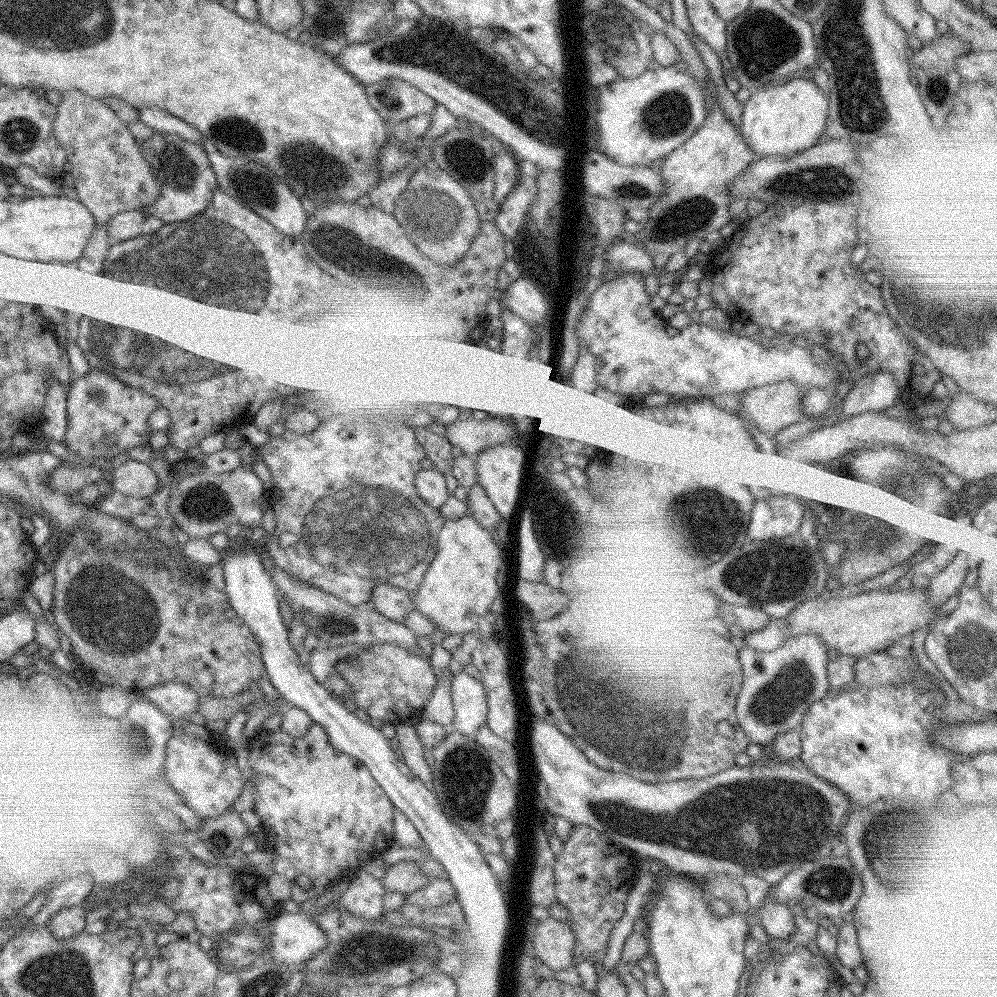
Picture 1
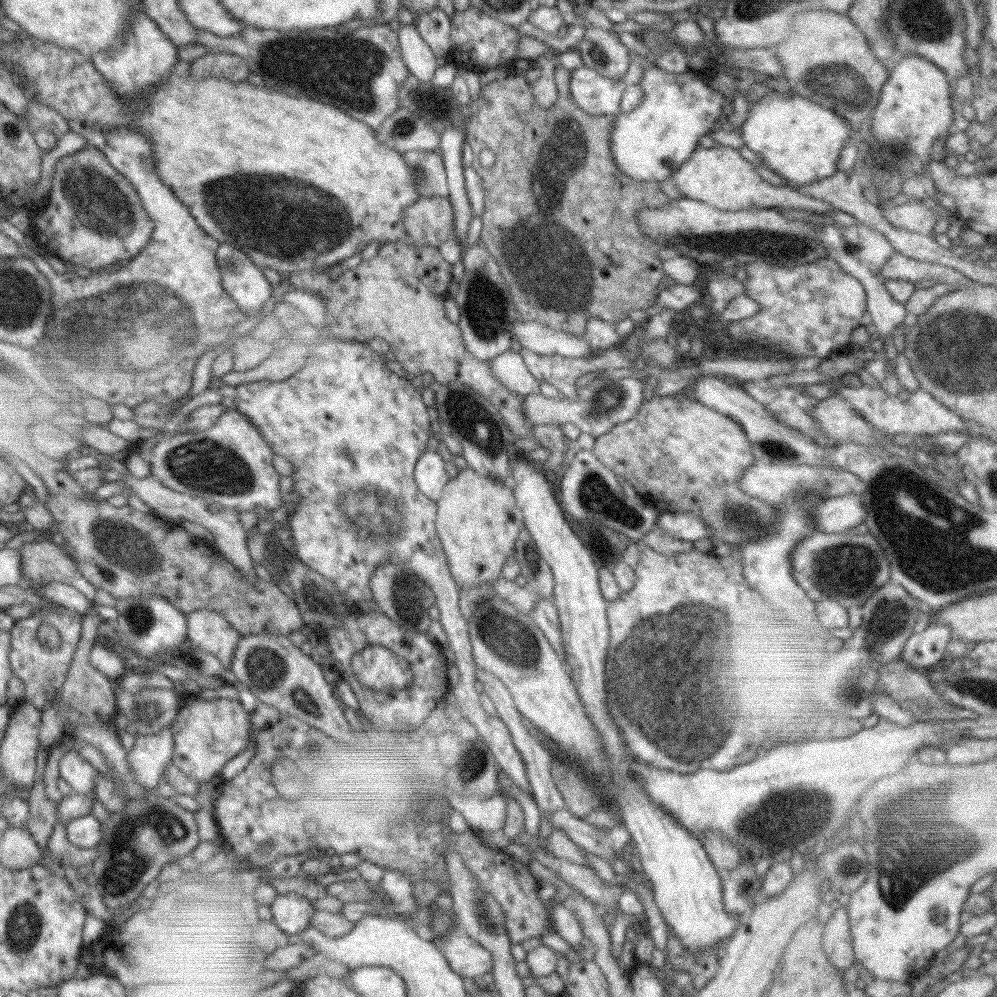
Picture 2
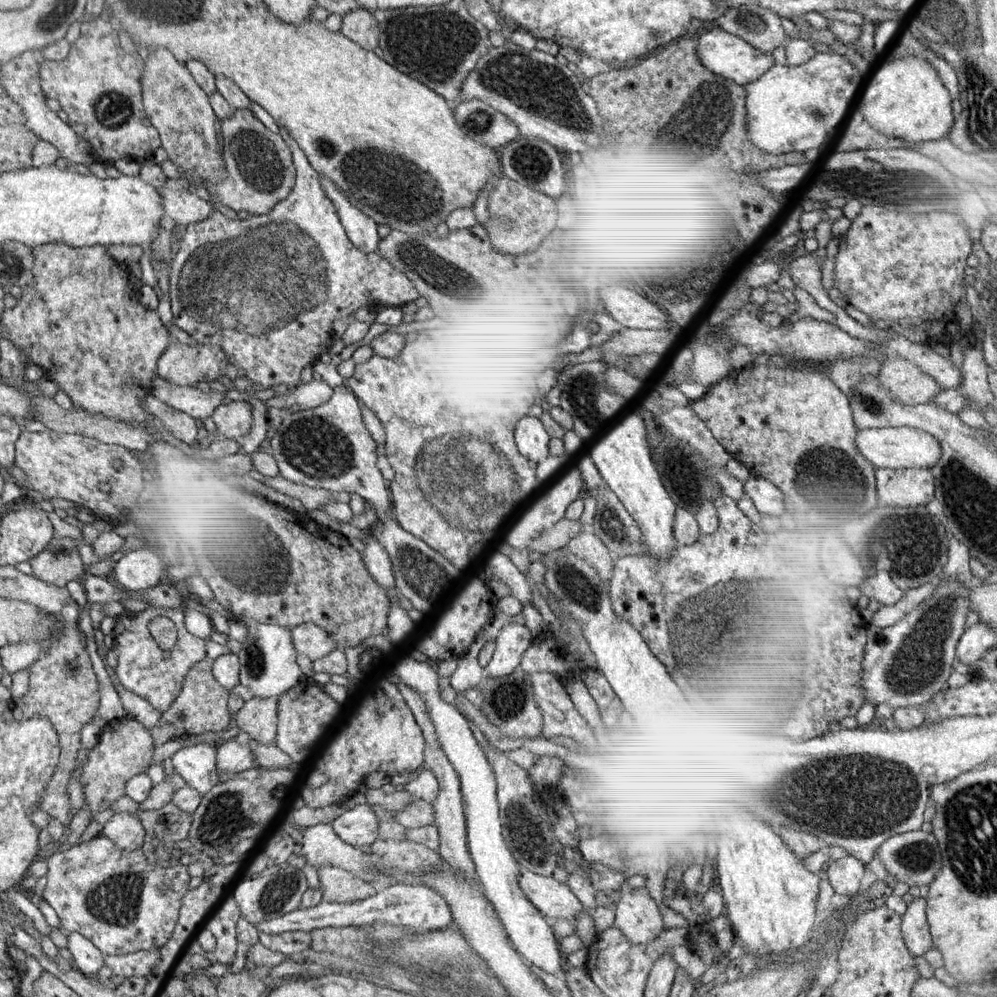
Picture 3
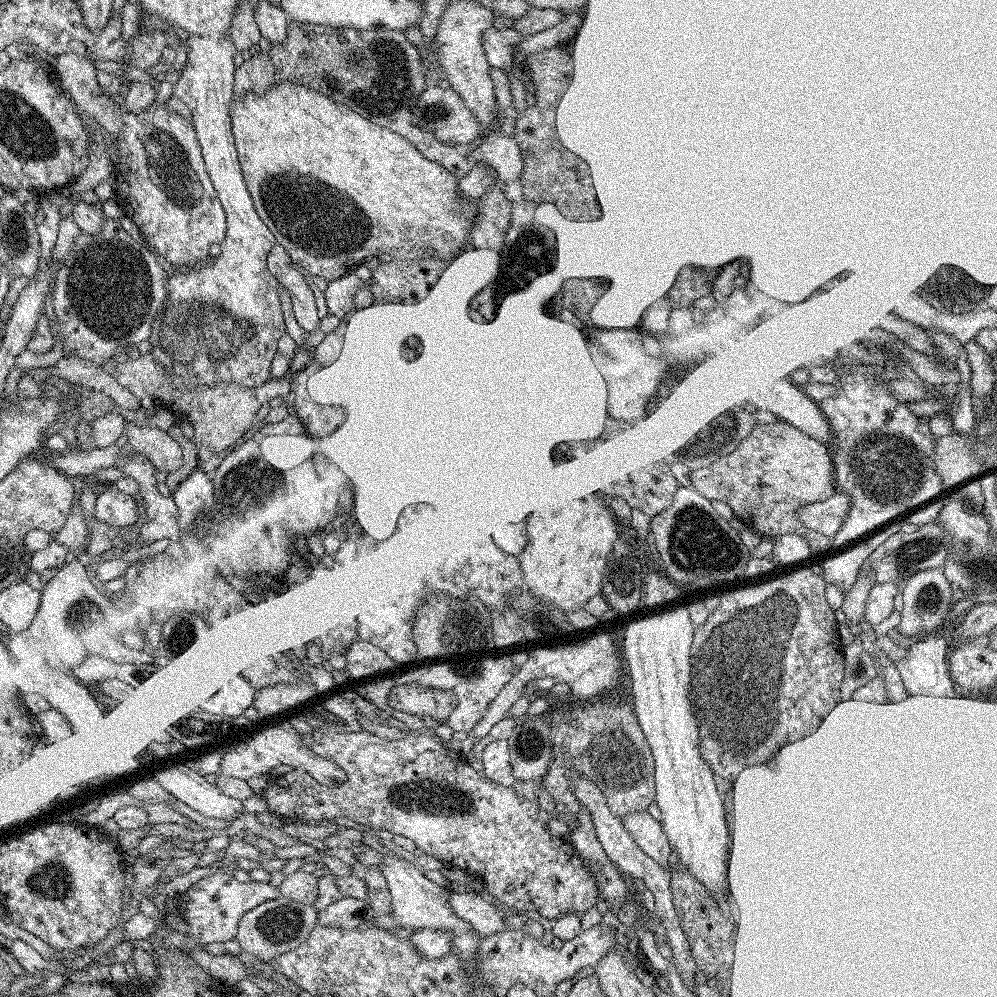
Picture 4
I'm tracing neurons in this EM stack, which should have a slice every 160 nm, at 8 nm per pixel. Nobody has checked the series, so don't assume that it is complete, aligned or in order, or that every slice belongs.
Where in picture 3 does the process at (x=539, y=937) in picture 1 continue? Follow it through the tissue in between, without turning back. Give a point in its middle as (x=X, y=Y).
(x=638, y=918)

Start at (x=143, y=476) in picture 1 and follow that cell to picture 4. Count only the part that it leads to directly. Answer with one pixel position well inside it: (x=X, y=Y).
(x=153, y=441)

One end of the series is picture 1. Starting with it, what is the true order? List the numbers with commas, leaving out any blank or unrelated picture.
1, 3, 2, 4

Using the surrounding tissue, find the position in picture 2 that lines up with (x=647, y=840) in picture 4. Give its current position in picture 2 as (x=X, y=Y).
(x=617, y=854)

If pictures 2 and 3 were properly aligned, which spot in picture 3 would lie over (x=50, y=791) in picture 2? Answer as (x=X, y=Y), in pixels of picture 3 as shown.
(x=159, y=773)

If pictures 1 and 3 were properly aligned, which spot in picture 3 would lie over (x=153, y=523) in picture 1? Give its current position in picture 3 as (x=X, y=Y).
(x=270, y=469)

